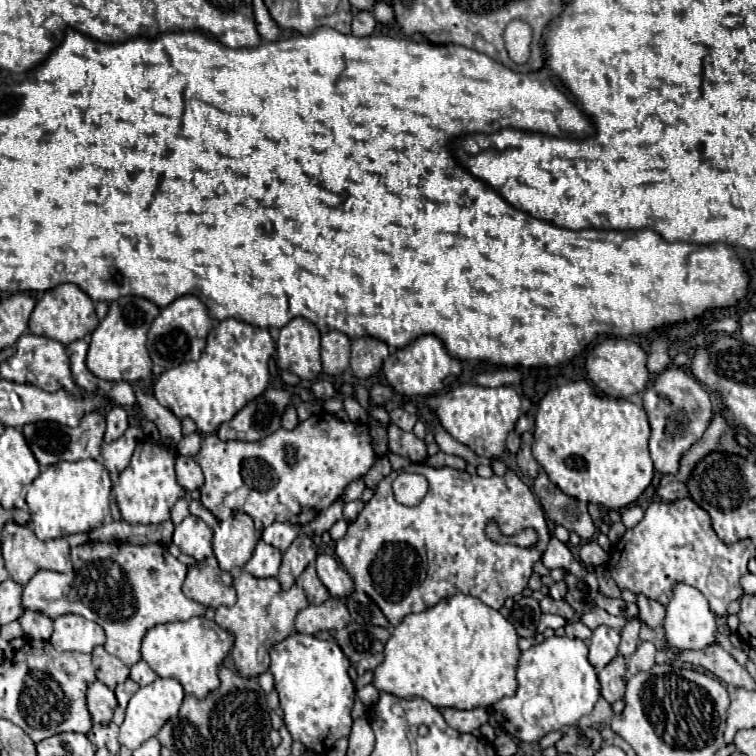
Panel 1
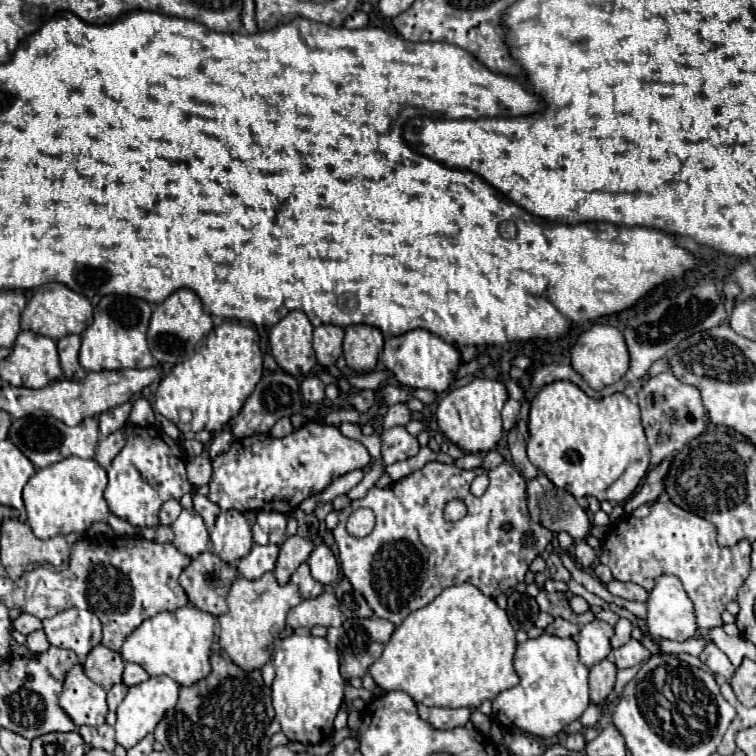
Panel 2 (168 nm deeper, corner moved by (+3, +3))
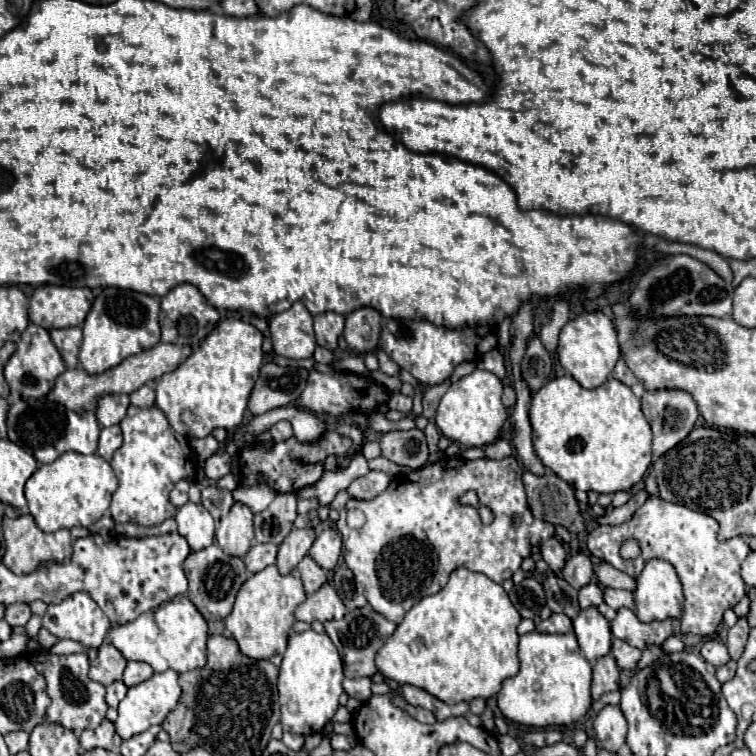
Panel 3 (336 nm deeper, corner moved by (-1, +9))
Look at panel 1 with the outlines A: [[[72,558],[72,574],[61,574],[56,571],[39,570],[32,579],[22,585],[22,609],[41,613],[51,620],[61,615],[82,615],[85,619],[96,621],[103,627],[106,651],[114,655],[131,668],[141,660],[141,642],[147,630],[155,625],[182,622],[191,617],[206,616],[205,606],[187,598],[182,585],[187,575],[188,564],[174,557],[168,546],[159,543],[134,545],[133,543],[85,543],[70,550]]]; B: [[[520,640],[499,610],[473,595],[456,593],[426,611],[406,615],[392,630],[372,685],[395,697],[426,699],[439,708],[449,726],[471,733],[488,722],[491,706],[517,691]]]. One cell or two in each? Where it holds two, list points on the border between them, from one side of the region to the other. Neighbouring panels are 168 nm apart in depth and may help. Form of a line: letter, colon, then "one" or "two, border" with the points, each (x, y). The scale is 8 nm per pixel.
A: one
B: two, border (439, 708), (469, 709), (478, 706), (490, 708)

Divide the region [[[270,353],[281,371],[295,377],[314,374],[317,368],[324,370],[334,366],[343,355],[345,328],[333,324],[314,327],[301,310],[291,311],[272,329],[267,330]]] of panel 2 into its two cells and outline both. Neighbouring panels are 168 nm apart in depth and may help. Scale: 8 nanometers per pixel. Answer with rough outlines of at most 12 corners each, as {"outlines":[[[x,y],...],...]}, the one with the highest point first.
{"outlines":[[[294,310],[267,330],[271,356],[295,377],[318,368],[314,328]],[[314,328],[313,349],[320,370],[343,355],[345,328]]]}

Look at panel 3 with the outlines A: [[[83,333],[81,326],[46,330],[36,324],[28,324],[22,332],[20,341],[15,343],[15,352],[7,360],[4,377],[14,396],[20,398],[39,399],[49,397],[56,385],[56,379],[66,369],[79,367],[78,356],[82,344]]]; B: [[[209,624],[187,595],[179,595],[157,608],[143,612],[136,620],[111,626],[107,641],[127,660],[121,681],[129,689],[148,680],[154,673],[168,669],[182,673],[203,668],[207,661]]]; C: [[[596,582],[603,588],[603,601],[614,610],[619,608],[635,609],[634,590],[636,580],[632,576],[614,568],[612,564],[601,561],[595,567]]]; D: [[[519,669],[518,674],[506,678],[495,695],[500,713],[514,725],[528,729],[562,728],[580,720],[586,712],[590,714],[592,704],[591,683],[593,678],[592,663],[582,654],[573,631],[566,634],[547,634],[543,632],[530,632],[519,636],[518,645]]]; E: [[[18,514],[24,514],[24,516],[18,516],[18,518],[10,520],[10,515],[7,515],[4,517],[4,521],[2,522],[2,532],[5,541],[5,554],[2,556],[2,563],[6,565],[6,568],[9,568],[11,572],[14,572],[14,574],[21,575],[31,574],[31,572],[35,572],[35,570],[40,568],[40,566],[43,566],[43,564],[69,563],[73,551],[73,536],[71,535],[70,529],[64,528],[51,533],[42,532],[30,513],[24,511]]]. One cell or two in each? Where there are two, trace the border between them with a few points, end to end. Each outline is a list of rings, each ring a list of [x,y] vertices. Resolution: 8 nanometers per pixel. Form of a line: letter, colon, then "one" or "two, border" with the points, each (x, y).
A: two, border (49, 330), (49, 338), (67, 368)
B: two, border (127, 661), (145, 661), (154, 672)
C: two, border (603, 588), (606, 586), (628, 589), (630, 591)
D: one
E: one

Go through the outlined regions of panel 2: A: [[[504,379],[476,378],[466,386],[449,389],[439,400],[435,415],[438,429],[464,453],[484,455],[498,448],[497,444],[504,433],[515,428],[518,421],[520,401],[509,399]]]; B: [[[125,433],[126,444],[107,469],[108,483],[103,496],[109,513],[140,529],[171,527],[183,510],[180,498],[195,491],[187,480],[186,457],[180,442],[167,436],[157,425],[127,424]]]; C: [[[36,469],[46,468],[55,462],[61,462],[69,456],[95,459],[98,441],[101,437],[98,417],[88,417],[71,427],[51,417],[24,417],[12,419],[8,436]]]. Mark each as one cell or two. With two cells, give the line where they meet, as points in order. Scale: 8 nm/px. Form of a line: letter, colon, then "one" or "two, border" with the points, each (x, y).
A: two, border (508, 398), (500, 412), (503, 433)
B: two, border (178, 501), (171, 498), (161, 507), (157, 515), (156, 525)
C: one

